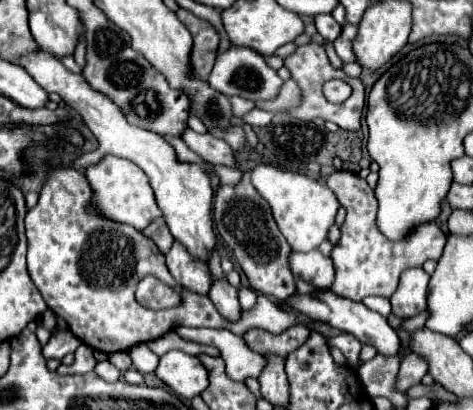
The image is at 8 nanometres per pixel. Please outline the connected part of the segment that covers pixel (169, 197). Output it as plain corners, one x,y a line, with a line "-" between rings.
39,48
37,52
33,52
29,56
19,56
19,62
45,92
57,92
65,100
67,106
75,108
81,114
87,128
99,140
99,148
95,152
87,152
87,154
79,156
73,162
73,168
75,170
87,168
87,166
99,162
105,154
115,154
115,156
127,158
133,164
137,164
151,180
157,204
163,210
163,216
167,220
167,226
169,226
173,238
177,242
181,242
191,252
191,256
207,258
209,252
217,244
217,236
213,232
213,222
211,222
213,190
211,190
211,182
209,182
209,172
205,172
205,168
199,164
177,160
173,146
167,144
159,134
143,130
135,124
129,124
125,114
119,110
119,106
111,98
107,98
99,90
93,90
81,74
67,72
67,68
63,68
61,60
51,56
51,52

